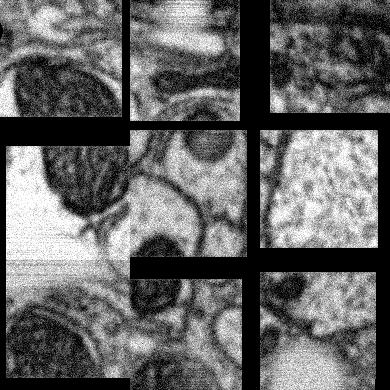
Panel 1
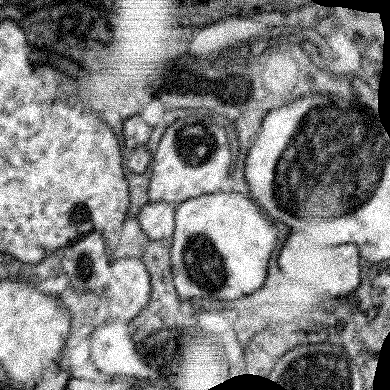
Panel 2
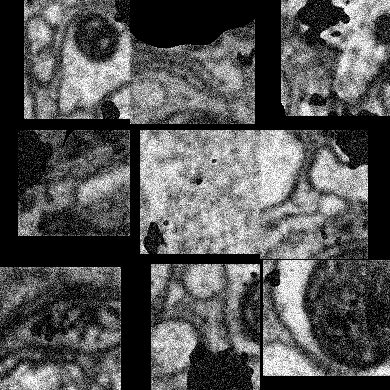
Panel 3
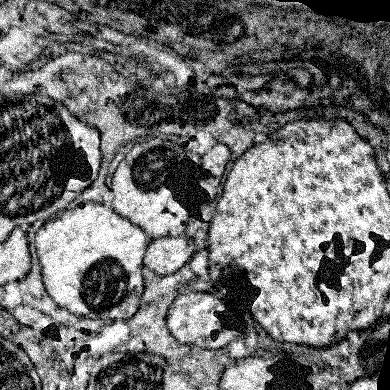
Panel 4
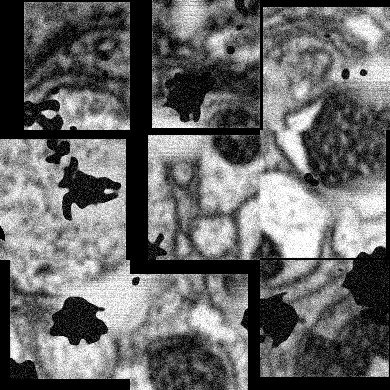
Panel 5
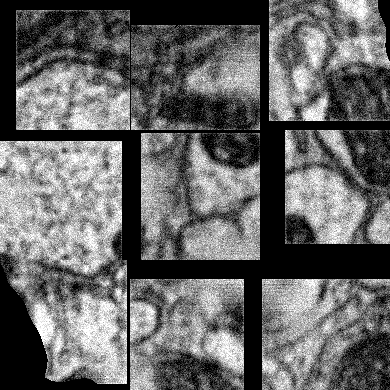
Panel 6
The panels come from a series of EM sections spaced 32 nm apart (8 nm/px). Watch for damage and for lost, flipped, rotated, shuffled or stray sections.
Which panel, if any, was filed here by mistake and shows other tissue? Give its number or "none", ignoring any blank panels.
none

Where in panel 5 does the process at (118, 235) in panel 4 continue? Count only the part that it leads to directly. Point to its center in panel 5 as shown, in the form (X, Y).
(269, 232)

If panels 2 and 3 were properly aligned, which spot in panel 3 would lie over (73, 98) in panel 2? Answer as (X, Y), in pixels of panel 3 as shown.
(78, 382)

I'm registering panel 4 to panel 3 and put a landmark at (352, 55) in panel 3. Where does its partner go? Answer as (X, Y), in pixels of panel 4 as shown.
(272, 307)

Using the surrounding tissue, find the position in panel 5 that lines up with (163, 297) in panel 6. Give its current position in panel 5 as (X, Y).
(178, 284)

